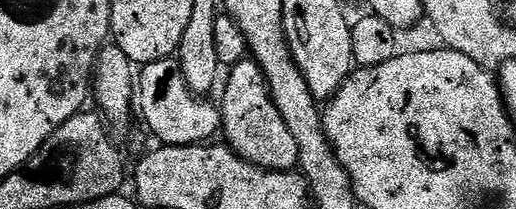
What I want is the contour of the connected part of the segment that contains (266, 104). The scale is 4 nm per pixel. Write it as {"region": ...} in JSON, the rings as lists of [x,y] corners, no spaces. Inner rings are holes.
{"region":[[[247,60],[229,67],[227,74],[230,75],[224,78],[226,91],[220,101],[221,133],[226,134],[225,145],[237,152],[239,158],[262,170],[294,170],[298,164],[296,140],[292,140],[292,132],[288,132],[284,116],[280,116],[276,104],[270,99],[264,72],[253,60]]]}

